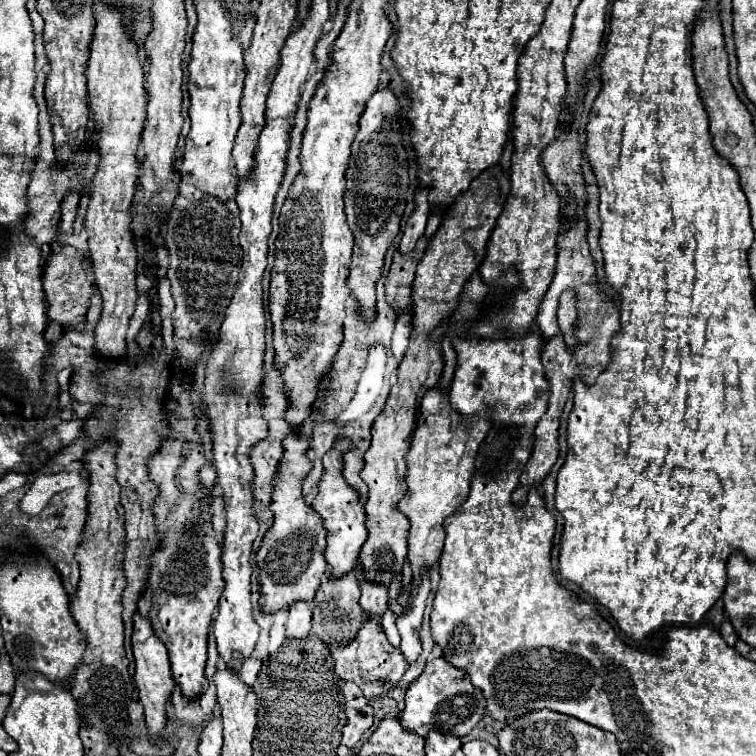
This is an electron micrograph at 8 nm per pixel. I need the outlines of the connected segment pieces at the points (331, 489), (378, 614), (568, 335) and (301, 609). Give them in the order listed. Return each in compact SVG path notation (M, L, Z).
M337 439L335 447L323 457L325 475L319 481L319 495L313 501L313 509L323 517L323 525L327 529L327 549L325 549L325 561L329 565L329 579L343 577L343 573L351 573L359 561L359 551L367 539L365 529L365 509L359 501L359 495L345 483L341 469L343 461L341 455L349 449L349 443L345 439Z
M357 565L357 579L359 579L359 585L361 585L361 607L365 611L367 617L375 617L375 619L383 619L383 615L387 613L387 601L389 601L389 595L387 595L387 587L383 585L375 585L375 583L367 583L363 579L363 573Z
M565 291L561 295L561 303L559 303L559 311L557 311L557 317L559 317L559 327L561 331L565 333L565 343L567 347L575 349L577 345L577 339L573 337L573 323L575 323L575 293L573 291Z
M303 601L289 607L287 619L287 641L301 641L311 633L311 611Z

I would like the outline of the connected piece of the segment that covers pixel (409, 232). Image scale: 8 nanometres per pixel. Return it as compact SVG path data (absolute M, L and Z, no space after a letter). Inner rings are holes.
M419 189L415 201L417 201L417 207L415 207L415 213L407 219L407 227L405 227L405 233L401 237L401 245L399 245L399 251L401 253L409 253L413 251L417 239L425 233L425 225L427 225L427 217L429 217L429 201L427 201L427 195L429 195L429 189Z

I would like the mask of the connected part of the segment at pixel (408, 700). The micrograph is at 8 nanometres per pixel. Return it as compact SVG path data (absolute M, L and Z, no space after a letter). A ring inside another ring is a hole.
M443 657L433 659L425 665L425 671L419 675L417 681L411 683L405 695L405 709L401 711L401 725L417 733L421 737L427 737L429 731L449 733L455 737L463 737L471 733L471 729L481 721L485 715L485 697L475 689L469 681L469 677L461 671L451 667Z

